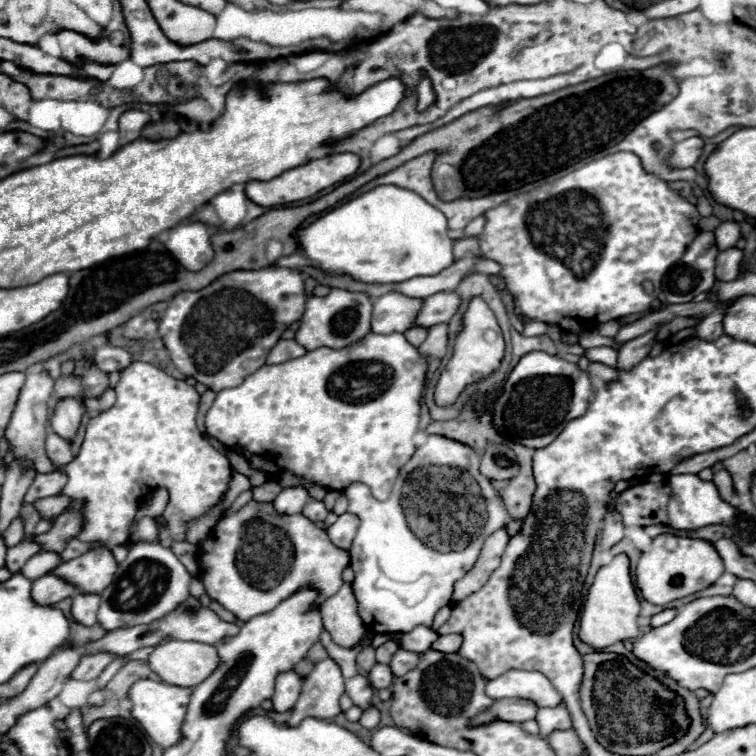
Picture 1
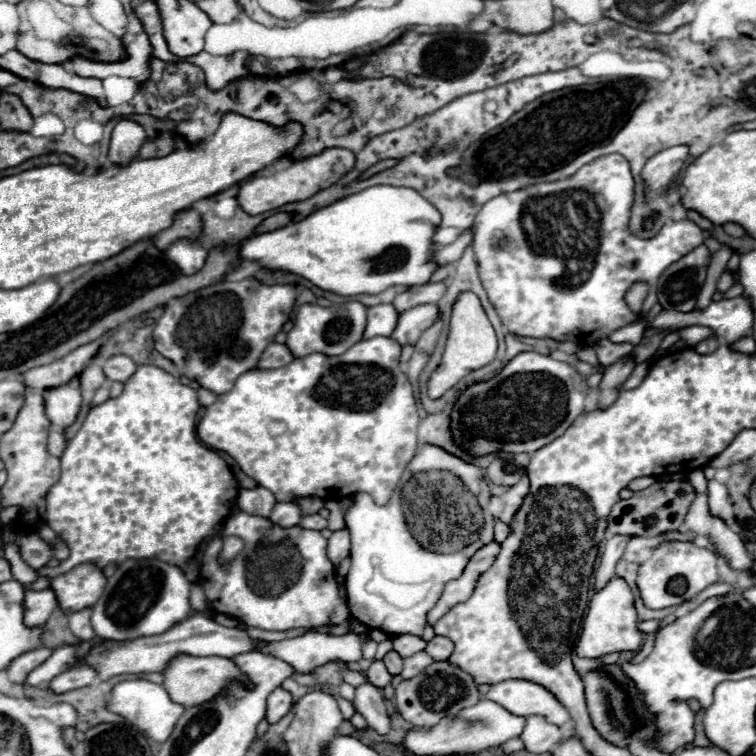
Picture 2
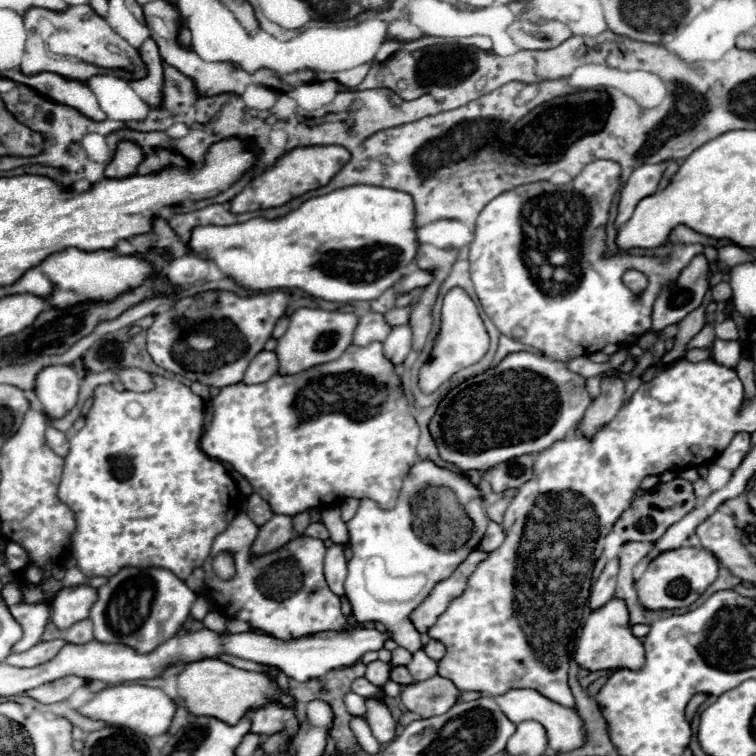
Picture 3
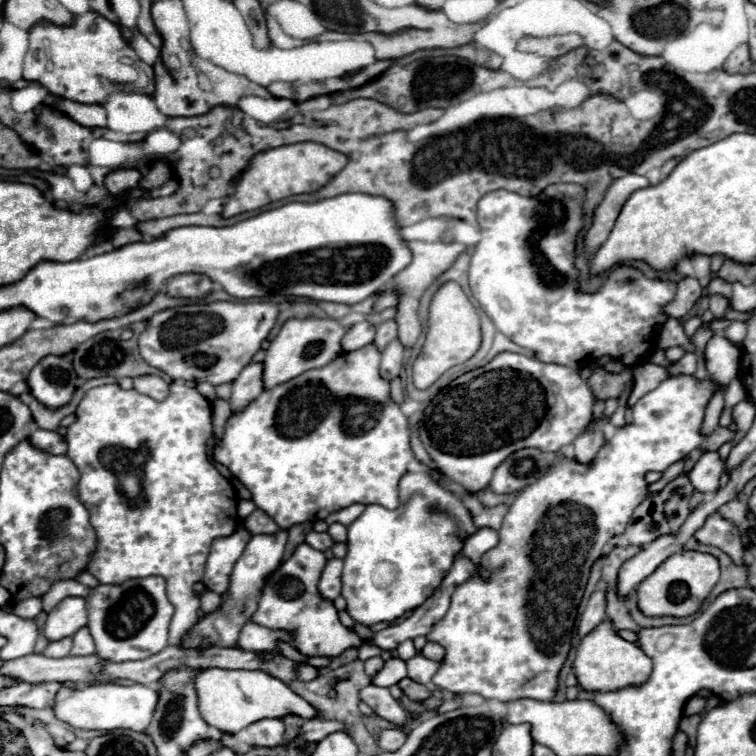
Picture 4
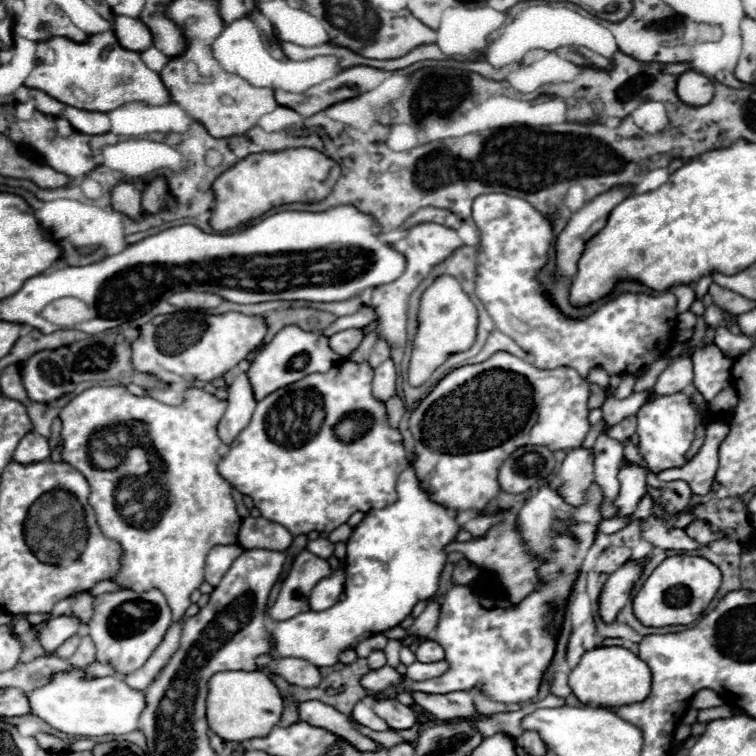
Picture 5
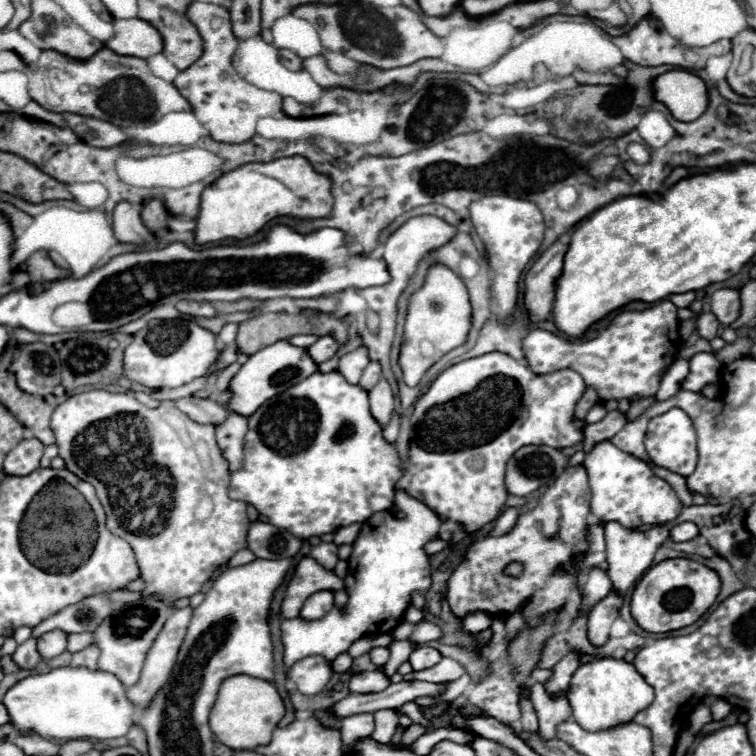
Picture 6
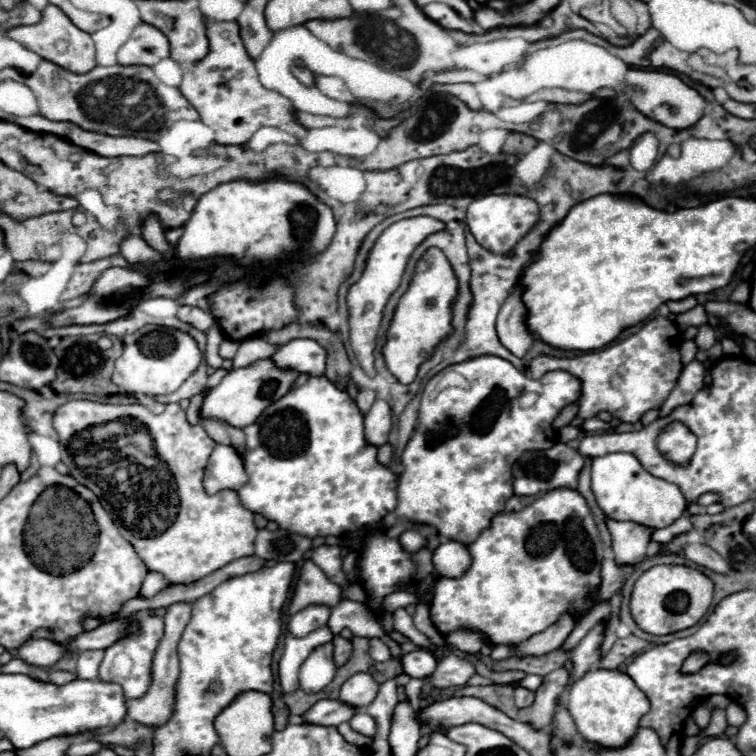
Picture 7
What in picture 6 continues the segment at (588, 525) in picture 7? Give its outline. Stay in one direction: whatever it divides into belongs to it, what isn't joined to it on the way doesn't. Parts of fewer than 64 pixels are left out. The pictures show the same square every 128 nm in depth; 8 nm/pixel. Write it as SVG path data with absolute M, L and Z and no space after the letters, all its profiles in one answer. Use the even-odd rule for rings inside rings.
M568 468L568 472L544 492L532 510L518 516L510 532L502 536L486 534L478 542L472 542L464 560L446 582L444 600L448 602L450 612L460 620L476 612L498 618L522 610L528 628L536 628L544 618L560 610L574 590L576 578L588 574L592 568L584 558L590 546L586 522L590 498L592 492L586 468ZM510 562L520 562L524 566L520 578L504 574L504 568ZM556 568L564 568L564 572L558 572Z

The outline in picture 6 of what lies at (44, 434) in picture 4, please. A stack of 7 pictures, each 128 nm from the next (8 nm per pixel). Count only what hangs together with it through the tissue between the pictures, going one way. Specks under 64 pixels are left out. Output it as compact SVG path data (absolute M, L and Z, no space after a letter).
M26 440L16 444L16 448L12 448L12 452L4 460L4 476L28 476L38 468L42 452L44 446L38 440Z

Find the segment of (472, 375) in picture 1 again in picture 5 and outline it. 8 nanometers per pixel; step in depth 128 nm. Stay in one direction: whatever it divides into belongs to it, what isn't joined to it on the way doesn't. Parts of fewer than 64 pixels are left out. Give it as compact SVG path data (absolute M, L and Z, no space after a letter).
M438 276L422 294L418 308L418 328L412 342L412 356L408 366L408 382L412 386L422 386L430 374L444 364L444 360L454 352L464 352L474 344L478 312L468 294L462 290L454 276Z

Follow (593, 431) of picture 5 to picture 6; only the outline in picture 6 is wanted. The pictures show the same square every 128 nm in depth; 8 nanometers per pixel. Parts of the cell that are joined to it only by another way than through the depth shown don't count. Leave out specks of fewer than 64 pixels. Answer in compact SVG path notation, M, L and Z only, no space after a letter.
M524 446L508 460L506 488L514 496L528 496L540 486L552 484L566 468L584 462L583 450L564 456L562 450L550 446Z

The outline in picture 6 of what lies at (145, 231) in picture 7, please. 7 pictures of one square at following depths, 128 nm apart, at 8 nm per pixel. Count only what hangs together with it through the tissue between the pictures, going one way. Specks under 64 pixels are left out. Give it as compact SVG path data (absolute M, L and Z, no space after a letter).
M154 198L142 206L142 222L152 234L166 228L166 218L168 218L168 212L158 198Z

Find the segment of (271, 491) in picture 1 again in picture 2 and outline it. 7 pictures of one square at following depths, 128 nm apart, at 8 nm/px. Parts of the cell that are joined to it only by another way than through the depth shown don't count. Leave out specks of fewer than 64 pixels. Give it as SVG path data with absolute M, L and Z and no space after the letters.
M258 486L258 488L252 488L252 490L240 490L236 504L246 514L268 518L274 504L276 504L276 500L274 500L272 492Z

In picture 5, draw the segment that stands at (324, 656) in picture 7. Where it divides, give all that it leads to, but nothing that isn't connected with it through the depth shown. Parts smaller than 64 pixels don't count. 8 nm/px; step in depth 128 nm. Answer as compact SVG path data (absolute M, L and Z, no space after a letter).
M266 654L266 656L260 656L256 662L258 662L258 668L280 674L282 678L286 678L286 682L296 684L300 688L316 688L322 680L320 670L314 664L310 664L308 660L272 658L270 654Z

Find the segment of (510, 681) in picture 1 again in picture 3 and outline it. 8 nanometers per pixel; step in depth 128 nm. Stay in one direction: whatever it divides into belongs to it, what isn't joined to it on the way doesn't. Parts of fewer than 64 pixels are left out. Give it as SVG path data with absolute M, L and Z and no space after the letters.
M518 688L518 690L506 692L504 696L496 696L494 700L496 700L496 704L500 704L500 710L508 716L508 720L514 722L514 724L520 724L524 720L540 722L544 726L544 730L546 730L548 746L554 752L570 752L574 748L580 748L586 742L586 728L584 728L584 722L582 722L580 714L574 708L556 704L556 702L548 700L546 696L540 696L536 690Z

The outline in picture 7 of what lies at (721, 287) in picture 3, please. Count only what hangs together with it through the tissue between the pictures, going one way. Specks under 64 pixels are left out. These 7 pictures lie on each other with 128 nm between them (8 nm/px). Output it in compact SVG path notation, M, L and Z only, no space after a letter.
M700 326L698 328L698 336L694 338L696 346L700 350L710 350L714 344L716 344L716 332L712 326Z

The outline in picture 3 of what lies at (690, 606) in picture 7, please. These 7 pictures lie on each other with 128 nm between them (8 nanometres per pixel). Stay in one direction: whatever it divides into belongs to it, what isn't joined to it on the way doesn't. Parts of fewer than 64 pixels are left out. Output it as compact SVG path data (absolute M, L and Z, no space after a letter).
M678 548L662 552L650 562L646 572L636 582L640 604L646 610L676 610L692 606L704 590L718 578L718 560L706 548Z

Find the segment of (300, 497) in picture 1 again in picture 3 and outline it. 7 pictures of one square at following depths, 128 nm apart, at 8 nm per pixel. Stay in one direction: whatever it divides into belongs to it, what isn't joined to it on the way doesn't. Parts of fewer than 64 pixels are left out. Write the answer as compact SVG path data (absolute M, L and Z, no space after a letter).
M276 516L264 524L252 544L252 556L260 558L264 554L272 554L278 552L280 548L286 546L286 542L294 538L294 530L292 530L292 518L290 516Z

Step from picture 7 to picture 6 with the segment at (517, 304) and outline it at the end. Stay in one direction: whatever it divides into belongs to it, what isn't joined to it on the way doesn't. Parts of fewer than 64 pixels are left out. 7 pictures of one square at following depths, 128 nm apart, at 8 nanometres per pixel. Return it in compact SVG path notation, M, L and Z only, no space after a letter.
M568 236L558 238L542 256L532 264L524 276L524 310L532 324L546 320L554 300L554 280L560 276L562 258L568 248Z

